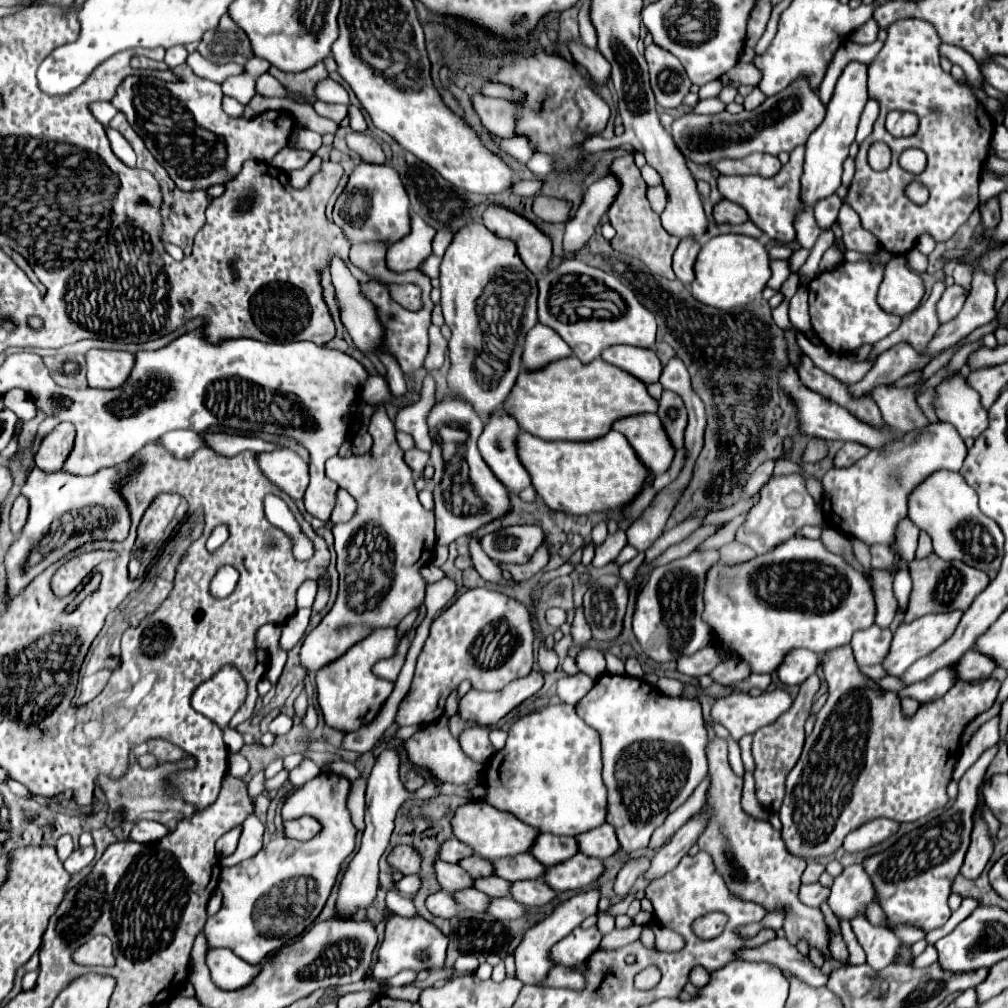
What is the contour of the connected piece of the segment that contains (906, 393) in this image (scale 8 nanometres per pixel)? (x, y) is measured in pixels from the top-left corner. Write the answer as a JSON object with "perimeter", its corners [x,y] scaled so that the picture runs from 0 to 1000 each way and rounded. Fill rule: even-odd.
{"perimeter":[[[871,383],[865,391],[867,399],[875,409],[877,419],[895,431],[901,431],[905,427],[911,427],[923,421],[915,405],[909,401],[909,395],[907,395],[909,387],[911,383],[909,385]]]}

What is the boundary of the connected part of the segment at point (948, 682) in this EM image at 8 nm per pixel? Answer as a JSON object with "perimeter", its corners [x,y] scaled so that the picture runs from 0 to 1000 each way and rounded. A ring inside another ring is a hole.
{"perimeter":[[[938,661],[937,665],[931,665],[929,669],[919,673],[917,677],[909,677],[905,681],[899,681],[897,685],[891,687],[891,690],[893,692],[907,692],[913,698],[917,698],[917,696],[925,696],[925,694],[937,690],[942,685],[942,681],[946,681],[946,679],[948,679],[948,673],[946,673],[942,661]]]}

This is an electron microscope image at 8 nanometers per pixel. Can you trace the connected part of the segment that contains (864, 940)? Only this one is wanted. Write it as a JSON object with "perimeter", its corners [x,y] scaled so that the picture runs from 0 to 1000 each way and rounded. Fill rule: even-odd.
{"perimeter":[[[857,907],[847,909],[843,913],[843,917],[845,917],[845,923],[847,923],[853,938],[857,940],[857,944],[861,948],[861,956],[865,960],[869,960],[869,962],[879,960],[893,948],[897,935],[885,923],[865,919]]]}

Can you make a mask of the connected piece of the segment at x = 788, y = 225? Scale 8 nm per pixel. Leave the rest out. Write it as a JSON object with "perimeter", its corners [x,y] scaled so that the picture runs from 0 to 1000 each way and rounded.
{"perimeter":[[[792,145],[784,151],[784,159],[776,169],[766,177],[756,175],[712,175],[712,190],[716,196],[734,202],[744,218],[758,228],[765,237],[775,240],[789,238],[790,231],[786,228],[786,218],[790,208],[794,208],[794,169],[798,163],[798,145]]]}

